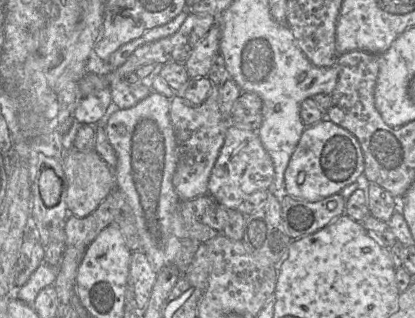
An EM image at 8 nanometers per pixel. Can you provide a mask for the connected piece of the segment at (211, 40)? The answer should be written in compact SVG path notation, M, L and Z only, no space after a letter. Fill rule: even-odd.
M215 24L196 45L185 62L185 67L190 78L205 77L208 75L214 57L220 53L220 39L220 27Z

